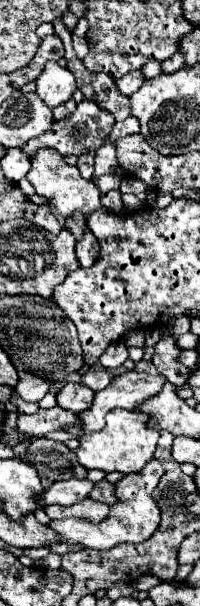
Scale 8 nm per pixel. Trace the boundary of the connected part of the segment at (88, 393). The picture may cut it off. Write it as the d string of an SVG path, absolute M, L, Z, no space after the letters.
M68 383L56 395L56 403L62 409L68 409L72 413L86 411L90 407L92 399L94 399L94 391L86 389L86 385L82 385L82 383Z

